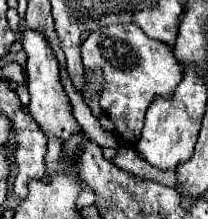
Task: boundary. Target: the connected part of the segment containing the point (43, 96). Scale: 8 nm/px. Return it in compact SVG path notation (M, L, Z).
M31 28L23 30L21 44L23 44L23 50L27 54L27 88L31 94L29 114L39 122L39 126L47 134L53 134L65 142L71 134L79 132L81 126L73 118L69 98L59 82L59 64L57 64L53 50L51 50L51 44L47 44L47 40L43 40L43 32L31 32Z

